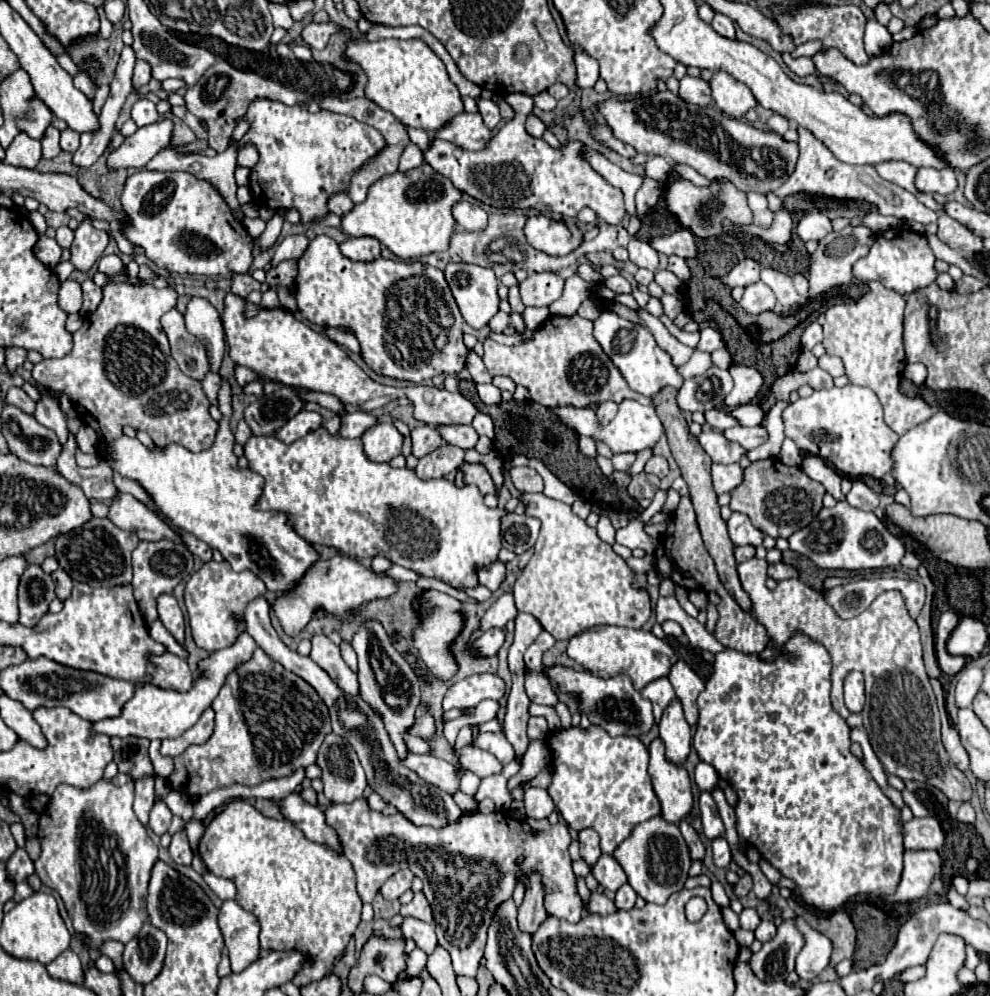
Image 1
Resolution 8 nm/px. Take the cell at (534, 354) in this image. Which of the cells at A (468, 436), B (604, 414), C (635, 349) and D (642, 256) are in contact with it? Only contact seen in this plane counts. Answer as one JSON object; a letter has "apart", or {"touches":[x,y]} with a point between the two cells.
{"A":"apart","B":{"touches":[609,400]},"C":{"touches":[615,365]},"D":"apart"}

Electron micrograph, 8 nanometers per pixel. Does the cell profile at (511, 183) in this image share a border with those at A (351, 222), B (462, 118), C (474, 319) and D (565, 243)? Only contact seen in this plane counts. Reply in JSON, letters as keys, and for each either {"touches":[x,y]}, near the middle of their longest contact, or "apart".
{"A":{"touches":[444,176]},"B":{"touches":[461,146]},"C":"apart","D":{"touches":[544,213]}}

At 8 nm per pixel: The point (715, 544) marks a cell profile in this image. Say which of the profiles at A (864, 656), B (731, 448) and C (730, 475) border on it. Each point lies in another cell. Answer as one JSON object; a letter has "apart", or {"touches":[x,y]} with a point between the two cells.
{"A":{"touches":[742,588]},"B":{"touches":[704,450]},"C":{"touches":[711,481]}}

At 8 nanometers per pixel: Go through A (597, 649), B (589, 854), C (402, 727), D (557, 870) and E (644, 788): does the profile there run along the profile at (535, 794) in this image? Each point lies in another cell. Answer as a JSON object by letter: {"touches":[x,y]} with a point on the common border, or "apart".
{"A":"apart","B":"apart","C":"apart","D":{"touches":[536,818]},"E":{"touches":[550,799]}}

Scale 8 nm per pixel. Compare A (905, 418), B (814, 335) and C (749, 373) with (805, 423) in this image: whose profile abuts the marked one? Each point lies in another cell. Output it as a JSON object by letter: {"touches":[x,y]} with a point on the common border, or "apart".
{"A":{"touches":[879,402]},"B":"apart","C":"apart"}

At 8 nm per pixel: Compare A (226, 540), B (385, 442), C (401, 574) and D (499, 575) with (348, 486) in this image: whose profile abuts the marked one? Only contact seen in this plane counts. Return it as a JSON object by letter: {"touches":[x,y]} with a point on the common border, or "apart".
{"A":{"touches":[276,510]},"B":{"touches":[368,456]},"C":{"touches":[407,568]},"D":{"touches":[481,569]}}

